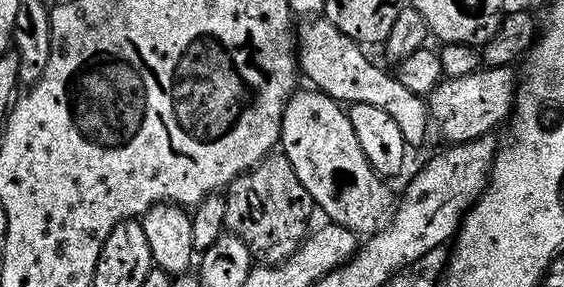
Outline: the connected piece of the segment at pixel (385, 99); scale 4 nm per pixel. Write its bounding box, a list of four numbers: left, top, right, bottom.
[296,18,422,124]

